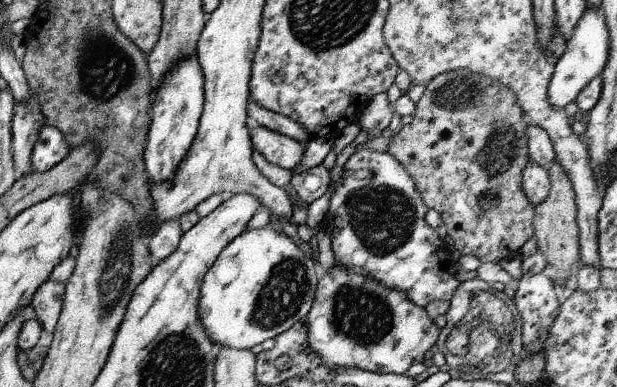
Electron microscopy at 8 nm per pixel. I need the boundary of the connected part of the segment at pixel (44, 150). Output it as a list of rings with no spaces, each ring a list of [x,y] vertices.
[[[43,123],[30,156],[32,170],[38,173],[50,171],[61,163],[70,152],[71,146],[66,140],[65,134],[55,125]]]

